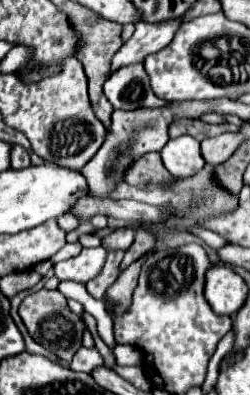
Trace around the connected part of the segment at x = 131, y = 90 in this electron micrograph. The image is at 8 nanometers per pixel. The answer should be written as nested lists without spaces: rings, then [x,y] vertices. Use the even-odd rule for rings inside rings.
[[[143,62],[119,68],[115,74],[109,76],[109,80],[103,86],[103,92],[107,100],[113,104],[113,108],[123,108],[123,110],[141,108],[141,106],[157,108],[173,104],[155,96],[153,88],[149,88],[149,74],[145,72]]]

